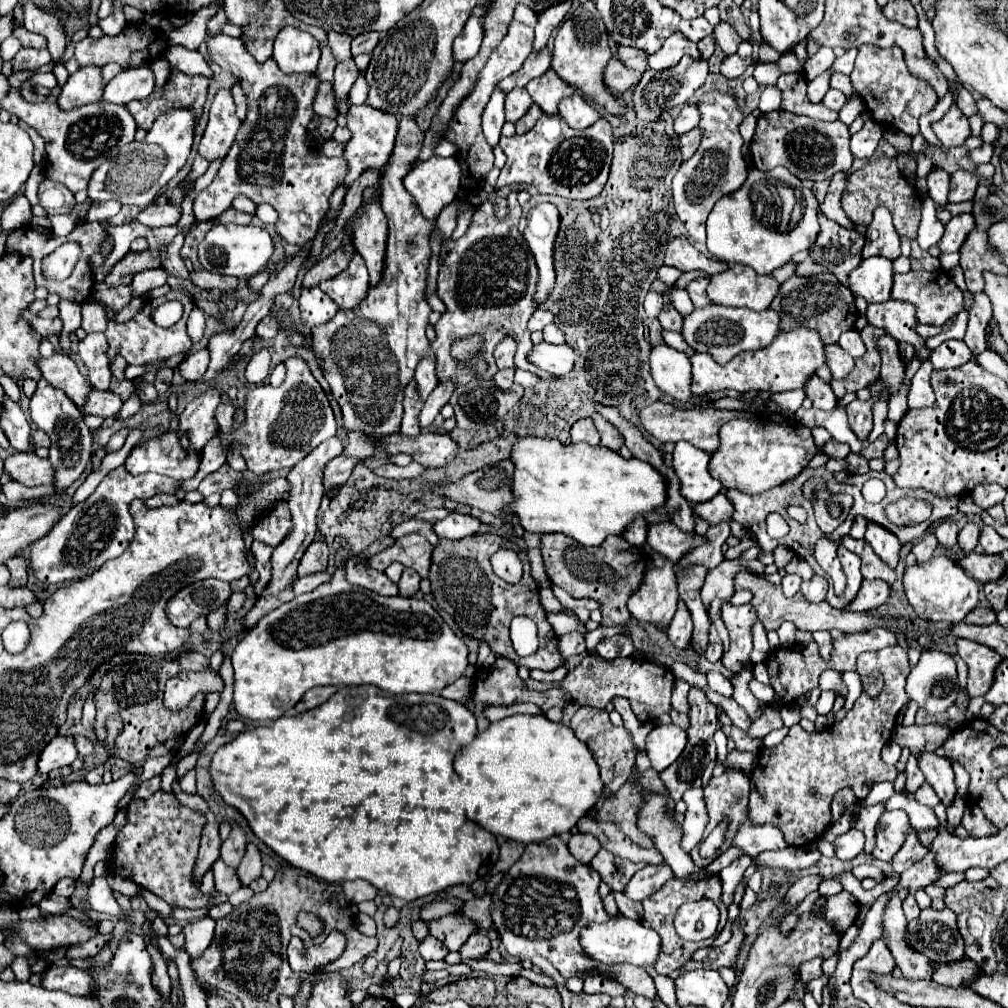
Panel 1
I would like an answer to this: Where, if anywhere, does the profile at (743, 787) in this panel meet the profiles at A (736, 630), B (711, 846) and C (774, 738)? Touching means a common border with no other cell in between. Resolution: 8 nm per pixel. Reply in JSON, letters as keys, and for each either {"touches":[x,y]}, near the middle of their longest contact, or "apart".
{"A":"apart","B":{"touches":[717,824]},"C":"apart"}

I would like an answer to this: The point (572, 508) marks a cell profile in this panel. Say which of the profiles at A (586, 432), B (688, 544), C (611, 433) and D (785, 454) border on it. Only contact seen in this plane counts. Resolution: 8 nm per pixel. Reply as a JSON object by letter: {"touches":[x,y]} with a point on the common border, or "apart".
{"A":{"touches":[586,442]},"B":{"touches":[646,533]},"C":{"touches":[608,448]},"D":"apart"}

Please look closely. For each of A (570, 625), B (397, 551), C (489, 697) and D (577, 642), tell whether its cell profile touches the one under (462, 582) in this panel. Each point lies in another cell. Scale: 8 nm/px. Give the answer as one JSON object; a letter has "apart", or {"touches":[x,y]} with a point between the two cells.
{"A":{"touches":[550,626]},"B":{"touches":[430,562]},"C":{"touches":[511,660]},"D":{"touches":[558,649]}}

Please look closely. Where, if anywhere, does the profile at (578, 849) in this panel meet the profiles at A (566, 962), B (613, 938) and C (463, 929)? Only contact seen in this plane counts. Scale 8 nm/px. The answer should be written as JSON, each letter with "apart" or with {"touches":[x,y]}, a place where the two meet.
{"A":{"touches":[574,856]},"B":"apart","C":"apart"}

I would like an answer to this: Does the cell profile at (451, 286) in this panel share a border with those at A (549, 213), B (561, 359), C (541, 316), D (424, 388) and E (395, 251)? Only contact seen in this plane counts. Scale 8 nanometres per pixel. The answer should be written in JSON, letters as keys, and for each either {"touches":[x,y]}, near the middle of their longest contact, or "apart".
{"A":{"touches":[535,268]},"B":{"touches":[539,366]},"C":{"touches":[528,321]},"D":{"touches":[435,372]},"E":{"touches":[433,351]}}

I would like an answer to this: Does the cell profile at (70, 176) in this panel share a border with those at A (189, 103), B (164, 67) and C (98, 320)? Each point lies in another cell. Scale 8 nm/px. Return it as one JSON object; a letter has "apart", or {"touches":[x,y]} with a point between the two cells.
{"A":{"touches":[132,116]},"B":"apart","C":"apart"}

